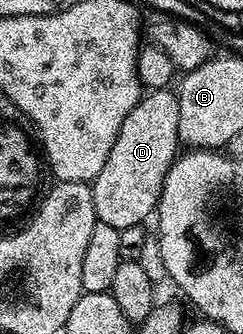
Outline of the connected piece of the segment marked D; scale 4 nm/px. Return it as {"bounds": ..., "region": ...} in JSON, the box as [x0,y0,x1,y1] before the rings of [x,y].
{"bounds":[91,88,180,230],"region":[[[171,88],[145,92],[141,96],[140,102],[134,107],[134,111],[130,111],[130,115],[126,115],[126,119],[118,131],[118,139],[106,159],[106,167],[102,167],[102,171],[98,171],[95,181],[91,182],[97,222],[118,230],[144,225],[147,217],[149,216],[149,220],[157,212],[164,180],[172,162],[176,160],[180,148],[177,94]]]}

